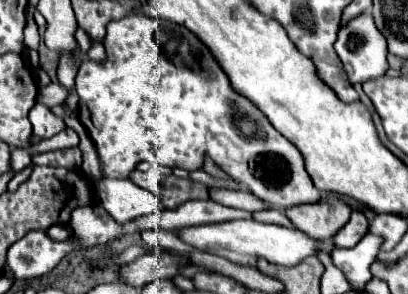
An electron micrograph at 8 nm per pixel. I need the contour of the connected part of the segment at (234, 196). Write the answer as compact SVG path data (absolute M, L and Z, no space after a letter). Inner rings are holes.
M212 189L210 191L210 197L218 203L224 203L224 205L230 205L230 207L240 207L240 209L246 209L250 213L254 211L262 211L266 209L266 205L256 199L252 193L248 191L228 191L228 189Z

